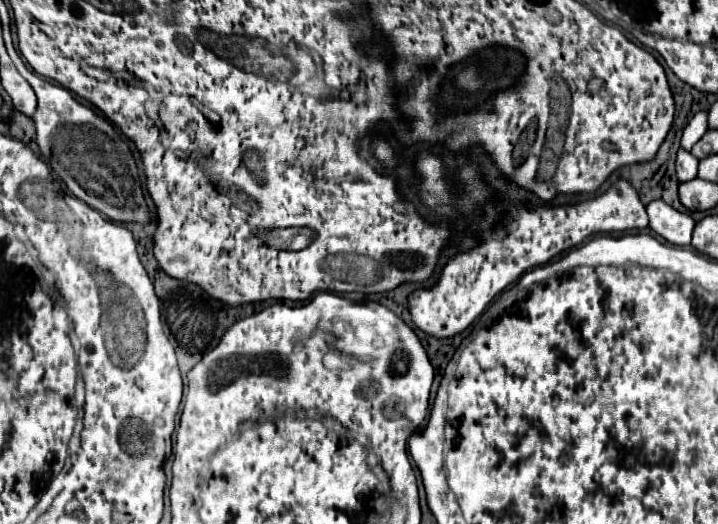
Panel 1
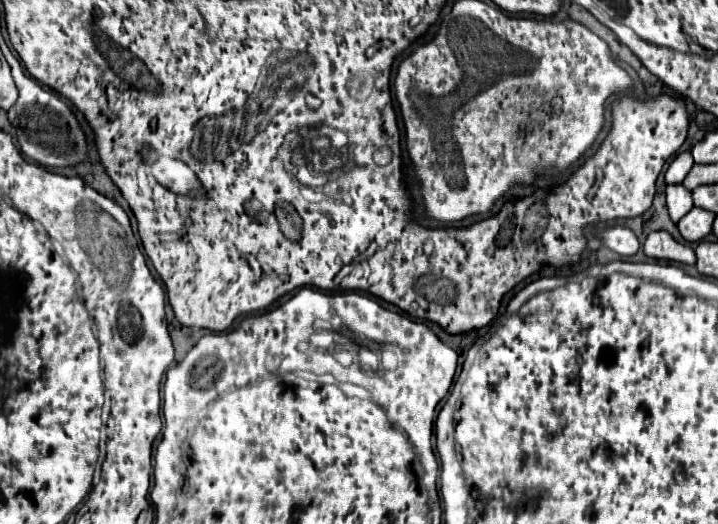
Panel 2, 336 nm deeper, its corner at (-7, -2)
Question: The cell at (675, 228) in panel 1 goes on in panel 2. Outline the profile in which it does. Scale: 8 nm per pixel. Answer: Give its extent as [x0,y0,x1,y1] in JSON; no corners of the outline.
[643,230,695,264]

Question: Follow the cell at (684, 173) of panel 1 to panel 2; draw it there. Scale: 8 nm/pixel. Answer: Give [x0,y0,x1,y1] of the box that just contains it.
[667,184,693,222]

